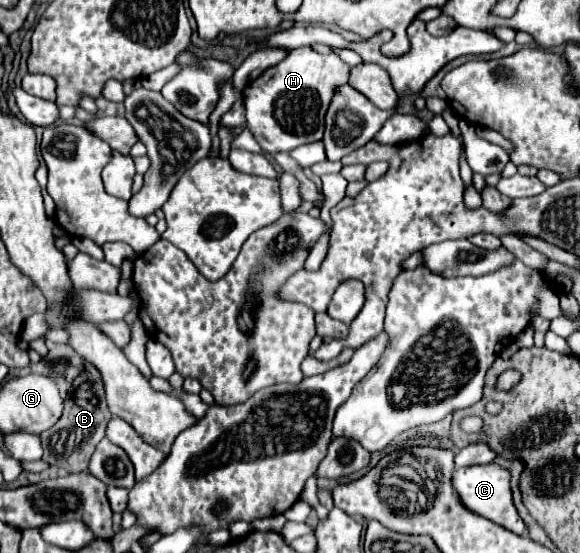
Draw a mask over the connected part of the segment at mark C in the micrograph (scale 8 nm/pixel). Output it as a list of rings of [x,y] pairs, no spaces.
[[[488,464],[488,466],[466,466],[454,472],[454,488],[458,496],[462,498],[464,506],[474,510],[476,514],[504,526],[506,530],[518,534],[518,536],[528,536],[528,528],[524,520],[520,518],[514,500],[512,500],[512,490],[510,490],[510,470],[498,466],[498,464]]]

